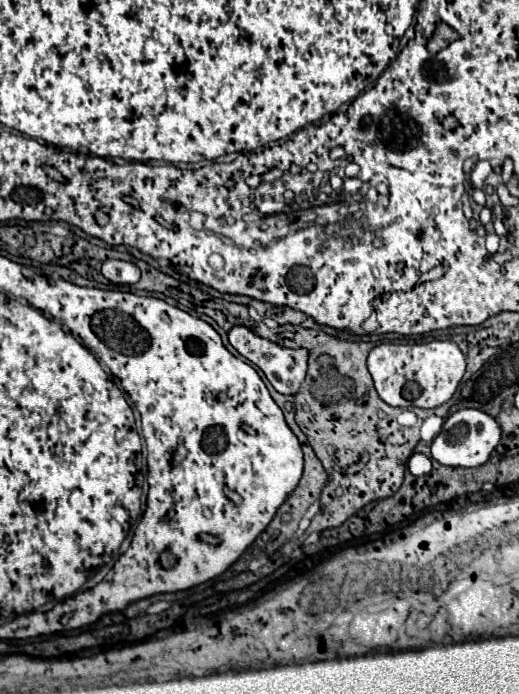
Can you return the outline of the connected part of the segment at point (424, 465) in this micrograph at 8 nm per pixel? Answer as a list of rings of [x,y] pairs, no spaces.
[[[414,453],[414,455],[410,457],[410,461],[408,461],[408,471],[410,471],[412,475],[416,475],[416,477],[428,475],[430,469],[432,469],[432,461],[430,461],[424,453]]]

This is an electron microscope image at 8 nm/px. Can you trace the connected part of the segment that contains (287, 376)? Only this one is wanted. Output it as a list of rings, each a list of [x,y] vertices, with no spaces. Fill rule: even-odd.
[[[232,327],[230,333],[230,345],[242,355],[246,357],[250,363],[252,361],[260,361],[260,369],[266,375],[266,379],[272,383],[272,387],[282,393],[282,395],[296,395],[304,377],[306,377],[306,367],[308,367],[308,351],[306,349],[288,349],[288,347],[280,347],[268,339],[258,337],[256,333],[252,333],[248,327]]]

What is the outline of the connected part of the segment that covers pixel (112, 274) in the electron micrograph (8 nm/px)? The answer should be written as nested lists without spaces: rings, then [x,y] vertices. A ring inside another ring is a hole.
[[[106,259],[102,263],[102,275],[116,285],[134,285],[140,279],[140,269],[128,261]]]

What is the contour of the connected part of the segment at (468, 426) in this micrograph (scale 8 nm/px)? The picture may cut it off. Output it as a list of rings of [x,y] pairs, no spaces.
[[[460,409],[452,413],[442,433],[432,441],[432,459],[450,467],[480,467],[488,461],[494,447],[500,443],[500,425],[494,417],[478,409]]]

